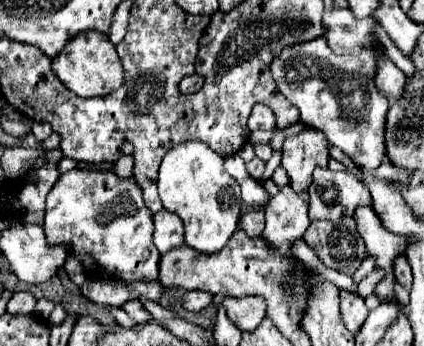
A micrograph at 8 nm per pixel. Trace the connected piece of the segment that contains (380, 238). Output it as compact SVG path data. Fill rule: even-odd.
M372 205L358 207L354 213L354 219L358 223L358 233L362 235L362 239L366 243L366 255L374 257L376 269L384 271L384 279L376 285L374 293L378 295L380 303L398 301L396 293L394 293L394 285L396 285L394 259L406 251L408 241L404 237L398 237L396 233L390 233L382 225L382 219L378 217L378 213L374 211Z

